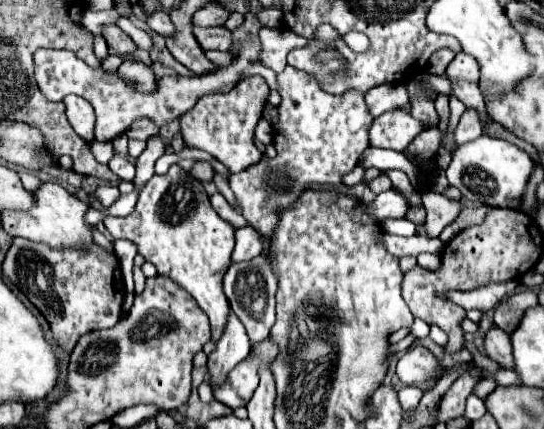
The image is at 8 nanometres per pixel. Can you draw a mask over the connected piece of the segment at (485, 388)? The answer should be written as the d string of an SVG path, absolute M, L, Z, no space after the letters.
M483 379L483 381L477 383L477 387L473 389L473 393L475 393L477 397L485 399L485 397L495 389L495 387L497 387L497 383L493 383L493 379Z

